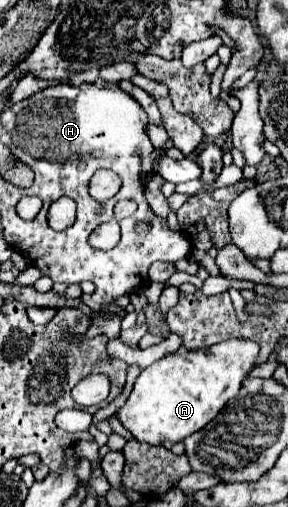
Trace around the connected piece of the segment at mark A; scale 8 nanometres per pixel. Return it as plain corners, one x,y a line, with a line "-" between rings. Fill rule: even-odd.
227,339
209,349
177,351
143,369
125,405
117,411
121,423
149,445
177,443
205,427
241,389
243,379
257,367
259,347
251,339

